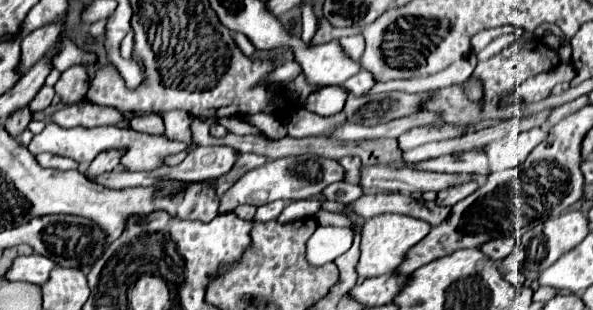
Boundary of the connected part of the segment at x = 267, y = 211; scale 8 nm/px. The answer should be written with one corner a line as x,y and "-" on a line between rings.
279,200
279,202
271,202
271,204
265,204
265,206
259,206
257,208
257,214
255,214
255,220
261,220
261,222
267,222
267,220
275,220
281,210
285,208
285,202

